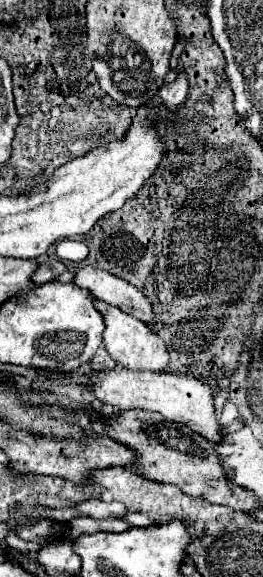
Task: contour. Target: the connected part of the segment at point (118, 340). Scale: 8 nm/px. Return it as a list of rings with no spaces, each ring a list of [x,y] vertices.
[[[99,299],[95,301],[95,307],[103,313],[103,319],[107,325],[103,331],[103,343],[105,343],[105,349],[113,361],[117,361],[121,367],[133,369],[133,371],[139,371],[139,369],[163,371],[169,365],[171,359],[169,359],[169,353],[165,349],[165,341],[157,333],[153,333],[153,329],[149,325],[141,323],[139,319],[135,319],[135,317],[123,313],[121,309],[107,305]]]

